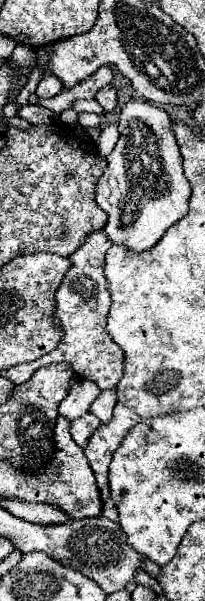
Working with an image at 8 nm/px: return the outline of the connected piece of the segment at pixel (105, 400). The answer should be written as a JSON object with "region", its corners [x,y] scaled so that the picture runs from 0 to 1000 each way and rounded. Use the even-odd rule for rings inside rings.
{"region":[[[566,644],[498,651],[468,667],[439,674],[439,687],[459,687],[498,704],[527,704],[551,694],[551,681],[566,672]]]}

